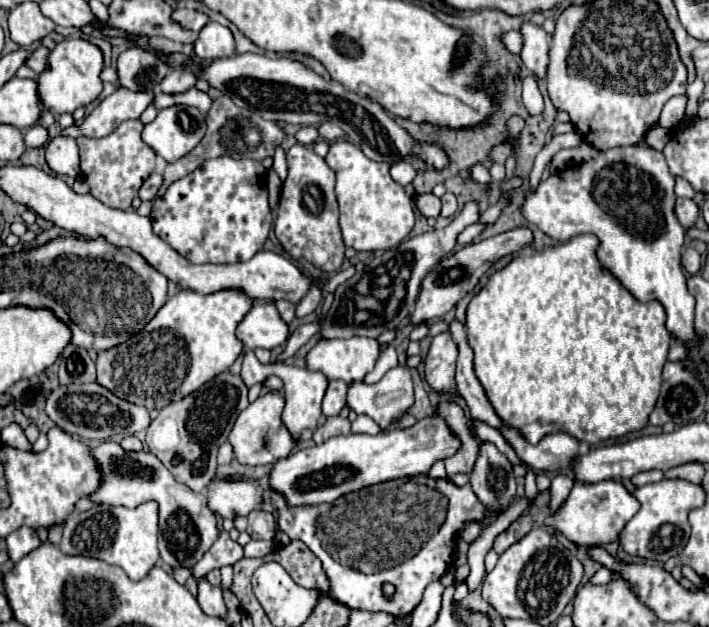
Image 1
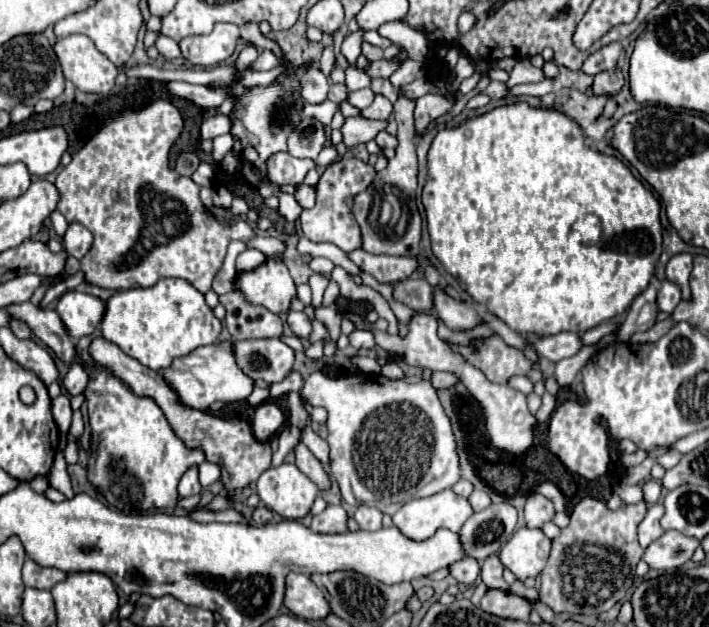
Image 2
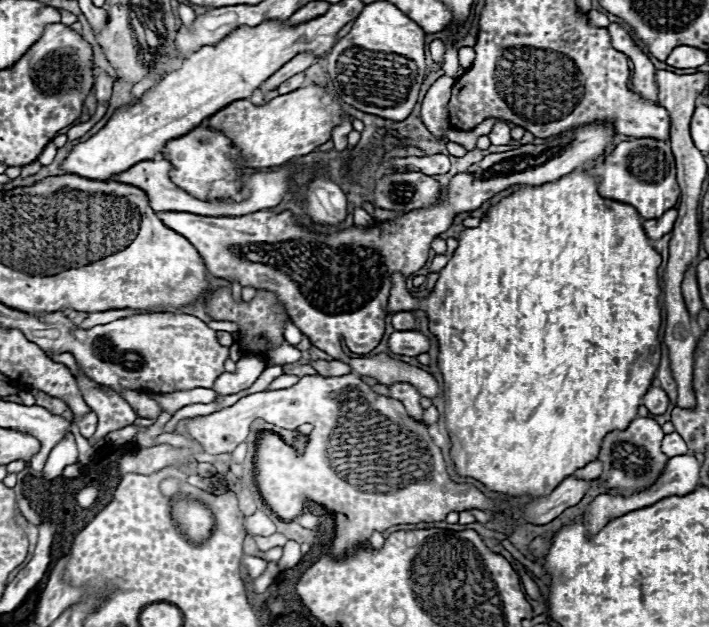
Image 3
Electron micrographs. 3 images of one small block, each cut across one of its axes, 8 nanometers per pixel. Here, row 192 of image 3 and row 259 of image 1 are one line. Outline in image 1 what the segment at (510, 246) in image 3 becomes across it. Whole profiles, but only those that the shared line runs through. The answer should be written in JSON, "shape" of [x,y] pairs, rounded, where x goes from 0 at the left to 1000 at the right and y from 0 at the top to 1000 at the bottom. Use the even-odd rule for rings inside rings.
{"shape":[[[818,373],[804,380],[801,386],[793,386],[787,392],[770,392],[759,402],[742,402],[728,408],[714,427],[700,431],[697,437],[688,440],[685,456],[669,469],[669,475],[660,485],[657,494],[657,526],[660,526],[660,549],[669,558],[669,593],[683,616],[688,638],[694,641],[700,660],[717,673],[717,679],[728,679],[745,705],[762,705],[767,692],[781,692],[781,689],[801,689],[818,705],[829,708],[843,708],[855,699],[872,699],[886,689],[903,686],[914,676],[914,663],[922,654],[925,635],[931,628],[931,612],[934,612],[934,584],[939,581],[942,571],[942,555],[948,545],[948,536],[942,533],[937,514],[939,514],[939,498],[937,488],[925,478],[920,482],[903,482],[897,478],[880,456],[877,450],[849,421],[843,418],[841,396],[843,396],[843,380],[838,373]]]}

